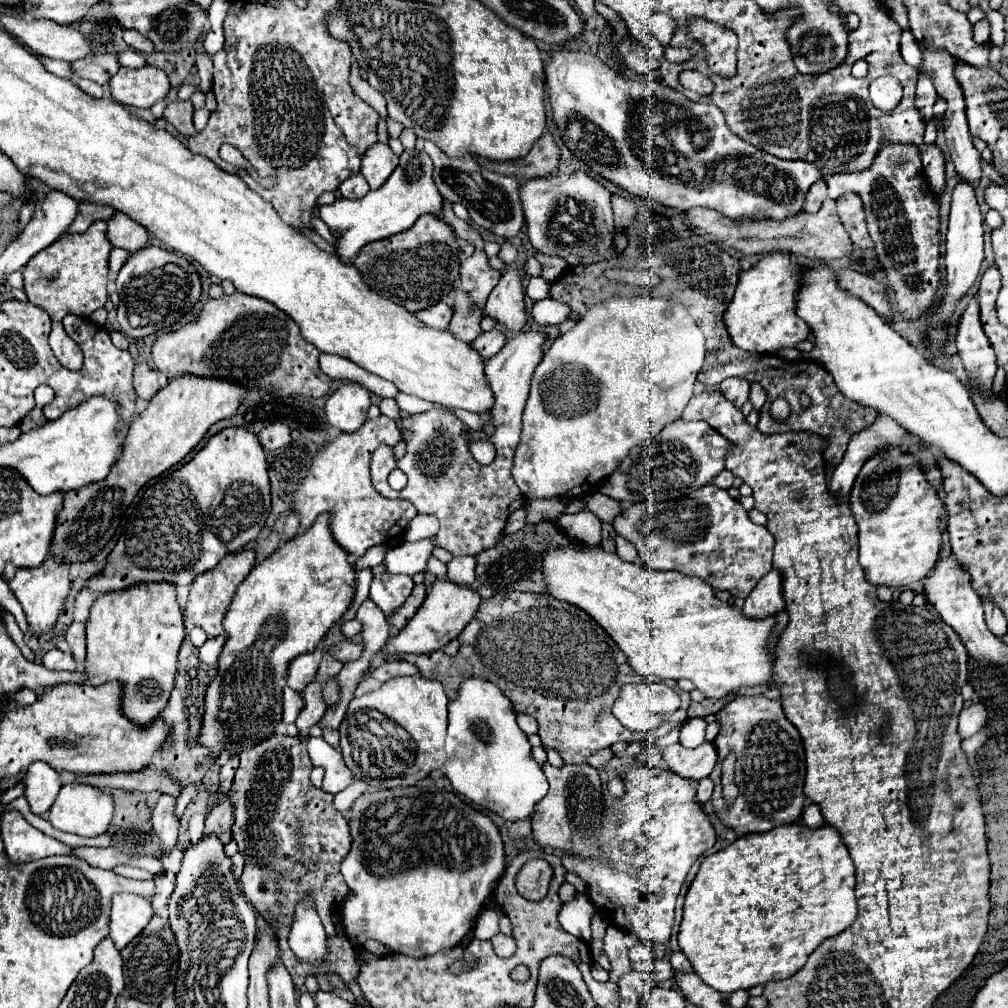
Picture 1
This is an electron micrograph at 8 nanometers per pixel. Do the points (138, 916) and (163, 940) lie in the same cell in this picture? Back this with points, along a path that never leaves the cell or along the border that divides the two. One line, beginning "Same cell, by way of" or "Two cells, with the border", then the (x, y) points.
Two cells, with the border (121, 950), (142, 933), (150, 919), (155, 915)

